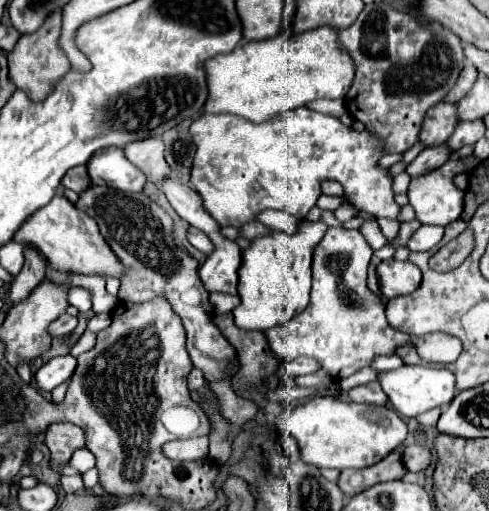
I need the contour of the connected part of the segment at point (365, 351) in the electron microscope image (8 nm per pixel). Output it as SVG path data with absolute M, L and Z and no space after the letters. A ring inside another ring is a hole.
M327 228L313 252L313 288L309 306L287 324L265 332L271 350L279 360L291 362L297 356L315 358L335 380L347 378L369 366L375 356L391 356L411 340L409 334L391 328L385 318L385 302L367 288L367 266L373 250L359 230Z

